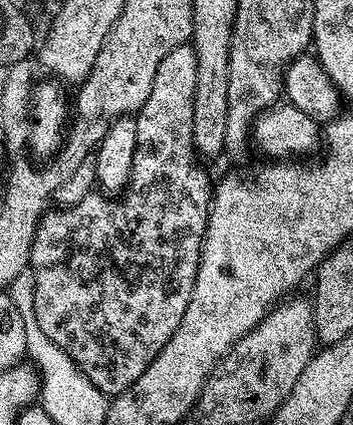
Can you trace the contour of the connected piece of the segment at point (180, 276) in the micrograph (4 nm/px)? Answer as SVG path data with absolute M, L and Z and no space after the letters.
M186 45L171 49L167 57L159 65L155 73L155 81L151 85L151 97L141 106L135 118L137 120L137 148L135 161L131 165L129 184L120 196L121 203L112 203L110 196L105 193L90 193L75 205L64 209L50 209L41 216L35 241L31 245L29 265L35 273L35 317L39 321L39 329L75 361L77 368L85 374L91 385L99 388L106 397L116 397L127 390L155 361L155 357L167 345L167 341L179 329L179 321L183 321L183 313L187 313L187 301L191 301L191 289L195 289L195 273L199 269L199 257L203 237L207 229L209 205L213 201L214 184L209 183L209 175L200 167L199 156L193 148L193 98L195 97L195 77L197 73L196 54L192 46Z

